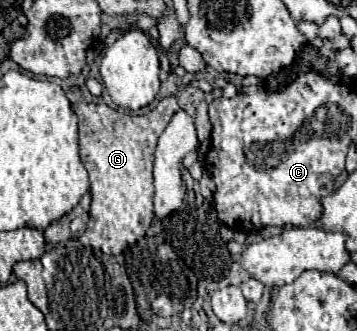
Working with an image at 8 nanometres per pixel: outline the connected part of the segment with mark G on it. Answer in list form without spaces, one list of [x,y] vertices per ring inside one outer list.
[[[174,97],[162,99],[150,113],[146,115],[128,115],[116,109],[110,109],[104,103],[76,103],[72,109],[78,115],[80,125],[80,159],[90,175],[92,183],[92,207],[90,207],[90,221],[86,227],[86,233],[79,237],[82,245],[88,245],[92,249],[100,249],[108,255],[122,253],[128,245],[134,245],[140,241],[146,233],[146,229],[152,223],[152,197],[154,197],[154,183],[152,183],[152,161],[154,161],[154,149],[158,143],[158,137],[174,117],[174,113],[180,109]]]

